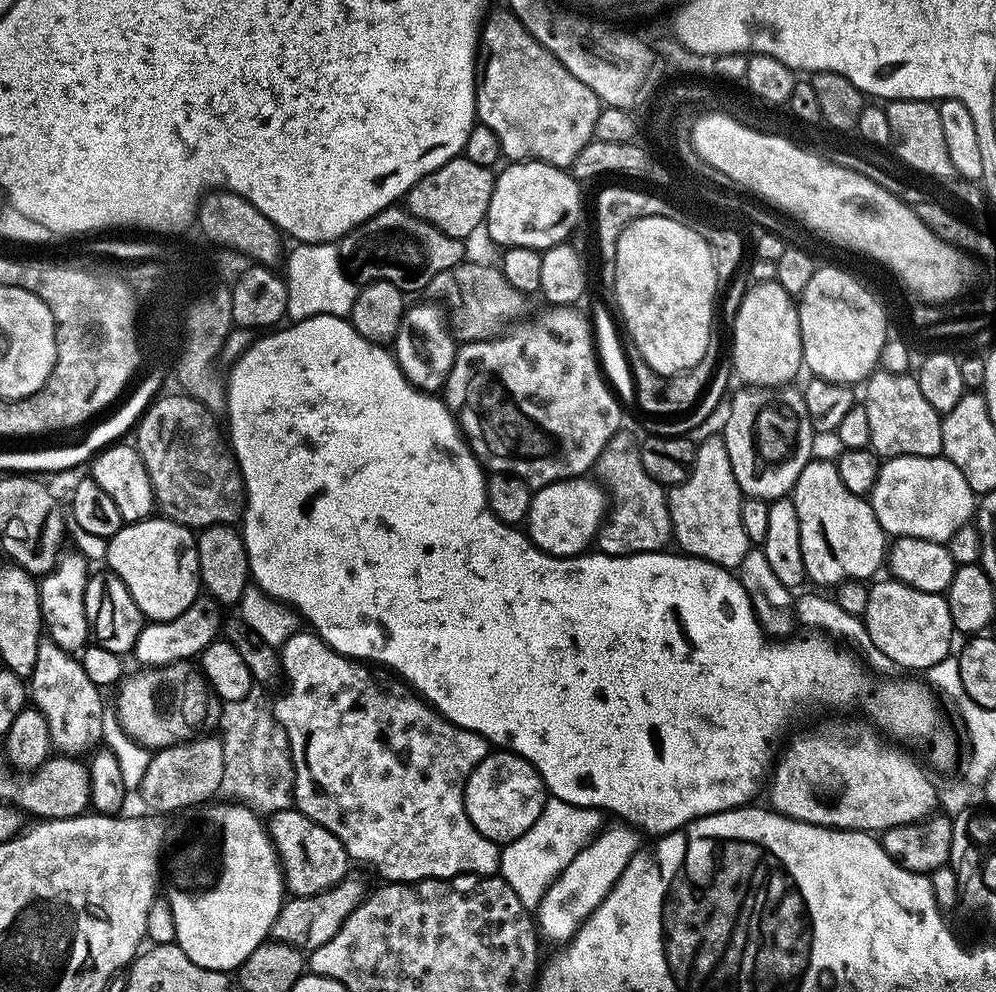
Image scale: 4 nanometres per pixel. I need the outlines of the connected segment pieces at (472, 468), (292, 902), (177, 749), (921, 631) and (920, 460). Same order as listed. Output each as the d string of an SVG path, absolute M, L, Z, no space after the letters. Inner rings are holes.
M314 316L314 317L310 317L310 318L306 318L306 319L305 319L305 320L304 320L304 321L298 321L298 322L292 322L292 323L289 323L289 324L288 324L288 326L289 326L289 328L284 328L284 327L281 327L281 328L280 328L280 329L279 329L279 330L272 330L272 331L269 331L269 332L268 332L268 333L267 333L267 334L264 334L264 335L261 335L261 336L264 336L264 337L262 337L262 338L261 338L261 340L260 340L260 337L259 337L259 339L257 339L257 340L256 340L256 341L255 341L255 342L254 342L254 343L253 343L253 344L251 344L251 345L250 345L250 347L248 347L248 349L247 349L247 350L245 350L245 352L244 352L244 353L243 353L243 354L241 354L241 356L240 356L240 357L238 357L238 359L237 359L237 360L236 360L236 361L235 361L235 362L234 362L234 363L233 363L233 364L232 364L232 365L231 365L231 368L230 368L230 371L232 371L232 373L230 373L230 374L229 374L229 376L226 376L226 389L227 389L227 405L226 405L226 415L227 415L227 414L228 414L228 428L227 428L227 424L226 424L226 432L227 432L227 435L228 435L228 436L229 436L229 437L230 437L230 447L231 447L231 449L232 449L232 454L233 454L233 456L235 456L235 458L236 458L236 464L237 464L237 466L239 466L239 467L240 467L240 477L242 477L242 479L243 479L243 480L244 480L244 499L245 499L245 501L244 501L244 515L243 515L243 517L242 517L242 525L243 525L243 524L244 524L244 528L243 528L243 527L242 527L242 535L243 535L243 539L244 539L244 546L245 546L245 552L246 552L246 558L247 558L247 559L248 559L248 571L249 571L249 573L250 573L250 576L251 576L251 579L252 579L252 580L253 580L253 581L254 581L254 584L255 584L255 587L257 587L257 588L260 588L260 589L261 589L261 590L263 590L263 592L265 592L265 593L266 593L266 595L267 595L267 596L272 596L272 597L274 597L274 598L275 598L275 599L276 599L276 600L278 600L278 601L280 601L280 603L281 603L281 604L286 604L286 605L288 605L288 607L289 607L289 608L291 608L291 609L293 609L293 610L295 610L295 611L296 611L296 612L297 612L297 613L299 613L299 615L300 615L300 616L301 616L301 617L303 617L303 619L304 619L304 616L305 616L305 618L306 618L306 619L308 619L308 624L307 624L307 627L308 627L308 628L309 628L309 629L311 629L311 631L313 631L313 632L315 632L315 633L316 633L316 635L318 635L318 636L320 636L320 637L322 637L322 638L323 638L323 639L324 639L324 640L325 640L325 642L327 642L327 643L328 643L328 644L329 644L329 646L331 646L331 648L333 648L333 650L334 650L334 651L335 651L335 652L337 652L337 653L338 653L338 654L342 654L342 655L343 655L343 656L348 656L348 657L349 657L349 658L350 658L350 659L352 659L352 660L359 660L359 661L361 661L361 662L371 662L371 663L372 663L372 664L373 664L373 665L376 665L376 664L385 664L385 666L386 666L386 667L388 667L388 668L385 668L385 669L388 669L388 670L391 670L391 671L392 671L392 672L393 672L393 673L395 673L395 675L396 675L396 676L397 676L397 677L399 677L399 679L401 679L401 680L403 680L403 681L404 681L404 683L405 683L405 684L407 684L407 685L409 685L409 686L411 686L411 687L412 687L412 688L413 688L413 689L415 689L415 691L416 691L416 692L417 692L417 693L419 693L419 695L420 695L420 696L421 696L421 697L423 697L423 699L425 699L425 700L427 700L427 701L428 701L428 703L429 703L429 704L431 704L431 705L432 705L432 707L433 707L433 708L435 708L435 709L436 709L436 711L438 711L438 712L440 712L440 713L442 713L442 714L443 714L443 716L444 716L444 717L445 717L445 718L447 718L447 720L448 720L448 721L449 721L449 722L450 722L450 723L452 723L452 724L457 724L457 726L458 726L458 727L459 727L459 728L465 728L465 729L466 729L466 730L470 730L470 731L471 731L471 732L473 732L473 733L474 733L474 734L478 734L478 735L479 735L479 736L481 736L481 738L483 738L483 740L486 740L486 741L488 741L488 743L489 743L489 745L492 745L492 746L495 746L495 747L496 747L496 748L497 748L497 749L500 749L500 750L507 750L507 751L510 751L510 752L513 752L513 754L514 754L514 755L516 755L516 756L521 756L521 757L522 757L522 758L523 758L523 759L524 759L524 760L525 760L525 761L526 761L526 762L530 762L530 763L531 763L531 764L532 764L532 765L533 765L533 766L534 766L534 770L535 770L535 771L536 771L536 772L537 772L537 774L538 774L538 775L540 775L540 777L542 777L542 779L543 779L543 780L544 780L544 786L545 786L545 789L547 789L547 791L548 791L548 792L549 792L549 793L551 793L551 795L552 795L552 796L553 796L553 797L555 797L555 799L558 799L558 800L561 800L561 801L562 801L562 802L570 802L570 803L571 803L571 804L573 804L573 805L574 805L574 806L582 806L582 807L583 807L583 808L598 808L598 809L600 809L600 811L601 811L601 812L603 812L603 813L605 813L605 814L611 814L611 812L613 812L613 814L614 814L614 815L616 815L616 816L621 816L621 818L622 818L622 819L624 819L624 820L621 820L621 821L623 821L623 823L624 823L624 824L625 824L625 825L628 825L628 826L631 826L631 827L633 827L633 828L635 828L635 829L637 829L637 830L639 830L639 831L640 831L640 832L641 832L641 833L644 833L644 832L653 832L653 834L654 834L654 835L653 835L653 837L656 837L656 838L659 838L659 837L661 837L661 836L663 836L663 835L665 835L665 834L667 834L667 833L670 833L670 832L678 832L678 831L680 831L680 829L681 829L681 828L683 828L683 827L684 827L684 825L685 825L685 824L688 824L688 823L690 823L690 821L691 821L691 820L697 820L697 819L698 819L698 818L702 818L702 817L703 817L703 816L713 816L713 814L714 814L714 813L715 813L715 812L729 812L729 811L730 811L730 809L732 809L732 808L743 808L743 807L745 807L745 806L748 806L748 805L751 805L751 804L752 804L752 803L753 803L753 801L755 801L755 800L752 800L752 799L754 799L754 798L755 798L755 796L756 796L756 795L758 795L758 794L759 794L759 792L760 792L760 787L762 787L762 786L763 786L763 784L764 784L764 787L765 787L765 784L766 784L766 781L767 781L767 780L768 780L768 779L769 779L769 776L770 776L770 773L771 773L771 772L772 772L772 771L773 771L773 768L774 768L774 761L775 761L775 760L776 760L776 759L777 759L777 756L778 756L778 749L779 749L779 748L780 748L780 747L781 747L781 744L780 744L780 739L782 739L782 738L783 738L783 736L784 736L784 735L786 735L786 734L787 734L787 732L788 732L788 727L790 727L790 726L791 726L791 724L792 724L792 719L794 719L794 718L795 718L795 716L796 716L796 715L798 715L798 714L799 714L799 712L804 712L804 711L806 711L806 710L807 710L807 708L812 708L812 707L816 707L816 708L852 708L852 707L854 707L854 706L855 706L855 704L857 704L857 706L858 706L858 707L860 707L860 708L861 708L861 710L862 710L862 711L864 711L864 712L865 712L865 714L866 714L866 715L868 715L868 716L869 716L869 718L870 718L870 719L872 719L872 720L873 720L873 722L874 722L874 723L876 723L876 724L877 724L877 726L876 726L876 725L875 725L875 727L876 727L876 728L877 728L877 729L879 729L879 731L880 731L880 732L881 732L881 733L883 733L883 735L884 735L884 736L885 736L885 737L888 737L888 736L893 736L893 738L892 738L892 737L888 737L888 738L891 738L891 739L892 739L892 740L893 740L893 741L896 741L896 740L901 740L901 742L902 742L902 743L904 743L904 744L909 744L909 746L908 746L908 745L904 745L904 746L907 746L907 747L908 747L908 748L909 748L909 749L912 749L912 748L924 748L924 752L925 752L925 754L926 754L926 755L928 755L928 760L929 760L929 762L930 762L930 763L932 763L932 764L933 764L933 766L934 766L934 767L936 767L936 768L952 768L952 767L954 767L954 766L955 766L955 764L956 764L956 767L957 767L957 764L958 764L958 748L957 748L957 752L956 752L956 736L955 736L955 734L954 734L954 733L952 733L952 728L951 728L951 726L950 726L950 725L948 725L948 724L947 724L947 722L946 722L946 721L944 721L944 716L943 716L943 714L942 714L942 713L940 713L940 704L941 704L941 701L940 701L940 700L939 700L939 699L938 699L938 696L937 696L937 693L936 693L936 692L935 692L935 691L934 691L934 689L933 689L933 687L932 687L932 685L931 685L931 684L929 684L929 683L927 683L927 682L925 682L925 681L924 681L924 680L923 680L923 679L920 679L920 680L921 680L921 681L920 681L920 680L880 680L880 681L878 681L878 682L877 682L877 684L875 684L875 682L874 682L874 681L872 681L872 676L871 676L871 674L870 674L870 673L868 673L868 672L867 672L867 670L866 670L866 669L864 669L864 664L863 664L863 662L862 662L862 661L860 661L860 660L859 660L859 658L858 658L858 657L856 657L856 656L855 656L855 654L854 654L854 653L852 653L852 652L851 652L851 650L852 650L852 651L853 651L853 649L852 649L852 648L851 648L851 647L848 647L848 646L845 646L845 645L844 645L844 644L843 644L843 643L840 643L840 642L837 642L837 641L836 641L836 640L835 640L835 639L833 639L833 637L832 637L832 636L831 636L831 635L828 635L828 634L810 634L810 635L814 635L814 636L800 636L800 637L798 637L798 638L797 638L797 640L794 640L794 639L795 639L795 638L769 638L769 637L768 637L768 636L767 636L767 635L766 635L766 633L765 633L765 631L764 631L764 628L763 628L763 626L762 626L762 625L760 625L760 622L759 622L759 618L757 618L757 617L756 617L756 612L755 612L755 610L754 610L754 609L753 609L753 608L752 608L752 602L751 602L751 599L750 599L750 597L748 597L748 596L747 596L747 592L746 592L746 590L745 590L745 589L744 589L744 588L743 588L743 586L741 586L741 584L740 584L740 583L739 583L739 581L738 581L738 580L737 580L737 577L736 577L736 576L735 576L735 575L733 575L733 573L732 573L732 572L731 572L731 571L729 571L729 569L726 569L726 568L723 568L723 567L722 567L722 566L718 566L718 565L717 565L717 564L711 564L711 563L710 563L710 562L706 562L706 561L705 561L705 560L699 560L699 559L698 559L698 558L697 558L697 556L689 556L689 555L687 555L687 554L679 554L679 555L680 555L680 556L675 556L675 554L674 554L674 553L672 553L672 550L661 550L661 551L659 551L659 552L643 552L643 553L642 553L642 554L634 554L634 555L633 555L633 556L606 556L606 555L604 555L604 553L603 553L603 552L601 552L601 551L599 551L599 550L596 550L596 551L593 551L593 552L592 552L592 553L591 553L591 554L581 554L581 555L579 555L579 556L551 556L551 555L550 555L550 554L546 554L546 553L545 553L545 552L544 552L544 551L543 551L543 550L542 550L542 549L541 549L541 548L539 548L539 547L538 547L538 546L537 546L537 545L536 545L536 544L535 544L535 543L534 543L534 541L532 541L532 539L531 539L531 538L530 538L530 537L528 537L528 533L527 533L527 531L524 531L524 530L521 530L521 529L520 529L520 528L519 528L519 527L516 527L516 526L513 526L513 525L511 525L511 524L503 524L503 523L502 523L502 522L501 522L501 521L500 521L500 520L499 520L499 518L498 518L498 517L496 517L496 516L495 516L495 515L494 515L494 513L492 513L492 511L491 511L491 510L490 510L490 506L489 506L489 505L488 505L488 481L487 481L487 479L486 479L486 472L485 472L485 469L484 469L484 468L483 468L483 467L482 467L482 465L481 465L481 463L480 463L480 461L479 461L479 460L477 460L477 458L476 458L476 456L475 456L475 455L474 455L474 453L473 453L473 452L472 452L472 447L471 447L471 446L469 446L469 445L468 445L468 441L467 441L467 440L465 440L465 439L464 439L464 437L463 437L463 435L462 435L462 433L461 433L461 430L460 430L460 426L459 426L459 424L457 424L457 423L456 423L456 418L455 418L455 416L453 416L453 414L452 414L452 412L451 412L451 410L449 410L449 408L448 408L448 406L447 406L447 404L445 404L445 403L444 403L444 401L443 401L443 399L441 399L441 397L440 397L440 396L439 396L439 395L436 395L436 394L433 394L433 393L430 393L430 392L421 392L421 391L420 391L420 389L419 389L419 388L416 388L416 387L415 387L415 386L413 386L413 384L412 384L412 383L410 383L410 381L408 381L408 380L407 380L407 378L406 378L406 377L405 377L405 376L404 376L404 375L403 375L403 374L402 374L402 370L401 370L401 369L400 369L400 365L399 365L399 364L397 364L397 362L396 362L396 357L395 357L395 355L393 355L393 353L392 353L392 352L391 352L391 351L389 351L389 349L388 349L388 348L387 348L387 347L384 347L384 346L381 346L381 345L379 345L379 344L371 344L371 342L369 342L369 340L367 340L367 339L366 339L366 338L362 338L362 334L358 334L358 330L354 330L354 326L353 326L353 325L352 325L352 322L351 322L351 319L348 319L348 318L345 318L345 317L336 317L336 316Z
M349 874L343 880L339 880L333 888L327 888L325 892L319 892L313 896L292 896L285 899L278 910L278 918L274 918L271 939L279 944L289 944L303 950L305 953L313 952L318 946L330 942L334 934L354 914L354 910L364 901L366 887L360 880L355 880L355 875Z
M202 734L195 740L162 748L149 755L146 774L142 774L138 789L138 795L148 807L145 809L156 814L180 812L183 808L204 804L217 795L222 777L223 742L219 735L208 735Z
M877 579L868 590L868 601L862 619L866 630L869 632L871 647L877 648L890 663L897 664L900 668L927 670L934 667L938 662L942 662L942 658L946 658L953 651L952 636L954 637L954 629L947 599L941 593L914 590L900 580L887 579Z
M894 456L880 465L870 503L882 530L889 537L909 536L946 542L973 519L978 496L970 490L962 470L938 456Z

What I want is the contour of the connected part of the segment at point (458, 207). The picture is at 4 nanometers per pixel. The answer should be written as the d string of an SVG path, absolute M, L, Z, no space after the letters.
M462 154L446 162L438 170L426 174L408 191L406 207L414 218L430 222L442 234L455 240L467 241L468 235L488 219L488 207L496 185L492 168L478 166Z

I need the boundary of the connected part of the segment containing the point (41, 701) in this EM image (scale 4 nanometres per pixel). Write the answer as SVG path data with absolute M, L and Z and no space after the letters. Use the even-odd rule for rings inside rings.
M40 639L38 658L30 677L30 700L42 718L46 718L52 748L57 753L68 758L80 758L83 752L91 753L97 747L95 744L99 745L103 741L102 722L106 705L100 696L103 696L101 689L90 682L86 670L73 653L62 650L52 640Z

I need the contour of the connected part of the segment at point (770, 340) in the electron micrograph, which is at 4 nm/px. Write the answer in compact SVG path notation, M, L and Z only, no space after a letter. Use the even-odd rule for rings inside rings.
M775 280L762 282L761 284L753 283L748 293L740 300L740 309L736 312L736 321L732 324L732 364L736 367L738 375L744 379L743 383L748 386L755 386L757 388L780 388L781 386L788 386L793 383L799 372L802 372L802 365L804 362L804 355L802 354L802 334L800 333L800 314L798 311L797 301L786 290L782 290L782 286L777 284Z

